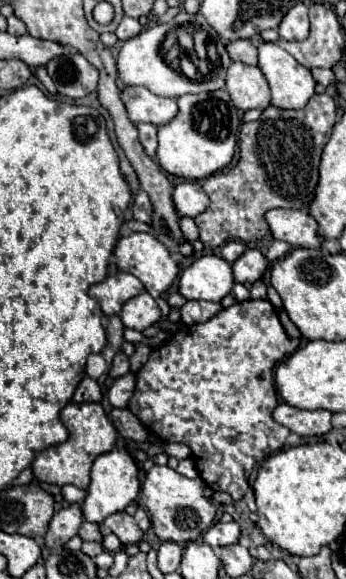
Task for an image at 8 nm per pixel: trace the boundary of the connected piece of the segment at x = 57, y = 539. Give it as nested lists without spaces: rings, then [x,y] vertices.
[[[70,505],[66,509],[60,509],[52,517],[52,521],[48,525],[48,533],[44,537],[44,545],[48,549],[62,547],[64,543],[68,543],[78,533],[82,521],[84,519],[82,519],[82,511],[80,511],[78,505]]]

